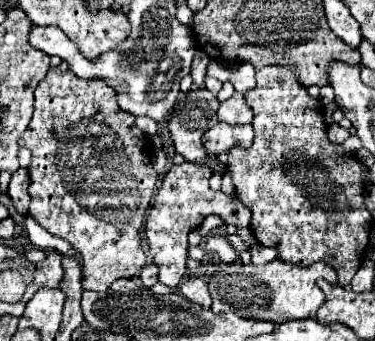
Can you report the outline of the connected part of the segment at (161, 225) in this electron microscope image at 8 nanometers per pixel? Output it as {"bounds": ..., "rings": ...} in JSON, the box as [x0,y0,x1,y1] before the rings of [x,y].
{"bounds":[146,163,250,287],"rings":[[[182,163],[172,165],[170,171],[162,179],[162,187],[156,195],[156,203],[152,205],[146,219],[146,239],[150,247],[150,255],[154,263],[160,267],[160,283],[168,287],[178,287],[180,279],[186,275],[186,259],[188,259],[188,233],[196,229],[204,217],[218,215],[224,225],[250,227],[250,209],[240,203],[240,199],[232,193],[226,195],[222,191],[212,191],[208,179],[212,171],[206,165]]]}

